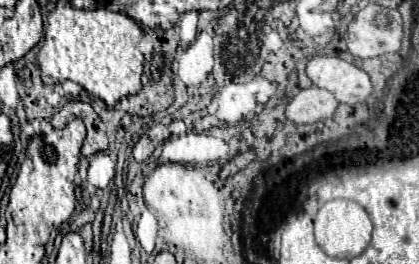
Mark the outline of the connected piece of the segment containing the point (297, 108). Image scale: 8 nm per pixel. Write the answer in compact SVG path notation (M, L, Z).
M309 86L301 90L289 104L287 104L287 118L295 124L315 124L319 120L331 118L337 110L337 98L317 86Z

